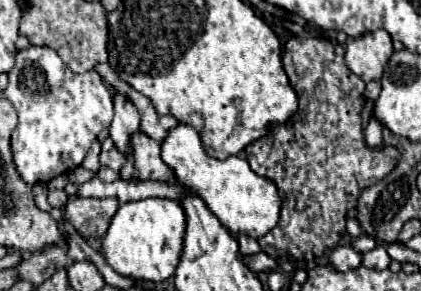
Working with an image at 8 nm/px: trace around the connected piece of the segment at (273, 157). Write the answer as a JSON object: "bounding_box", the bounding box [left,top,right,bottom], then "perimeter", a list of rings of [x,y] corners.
{"bounding_box":[245,38,401,262],"perimeter":[[[291,38],[285,44],[283,68],[299,96],[299,108],[287,124],[245,148],[251,168],[275,182],[283,202],[277,226],[257,242],[275,260],[289,254],[309,262],[337,246],[345,232],[345,216],[355,208],[361,190],[383,180],[401,154],[395,146],[365,148],[361,126],[365,82],[349,72],[327,38]]]}

